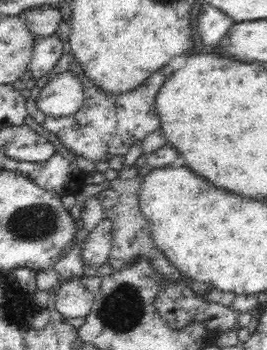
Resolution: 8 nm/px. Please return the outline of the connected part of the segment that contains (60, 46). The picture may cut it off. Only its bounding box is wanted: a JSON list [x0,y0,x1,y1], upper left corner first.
[28,34,68,80]

